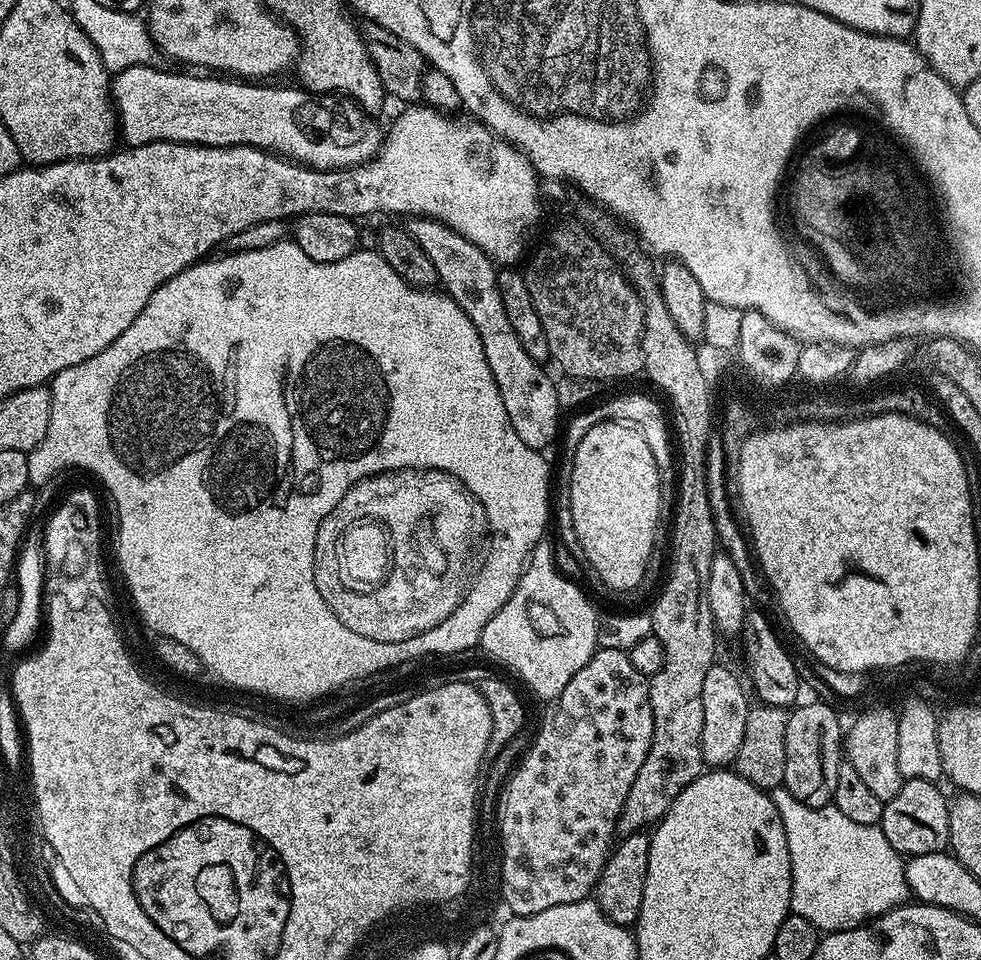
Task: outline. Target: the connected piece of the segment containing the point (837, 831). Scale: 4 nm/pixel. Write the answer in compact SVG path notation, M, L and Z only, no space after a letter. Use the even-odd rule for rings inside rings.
M782 786L770 792L774 806L778 810L778 818L782 818L782 826L786 830L786 846L790 850L790 866L792 867L792 907L791 915L806 918L819 928L821 933L841 932L847 928L858 928L869 920L886 914L891 908L899 908L909 899L904 873L905 857L886 842L886 834L875 824L859 824L846 818L835 803L821 808L806 806L798 798L794 798Z

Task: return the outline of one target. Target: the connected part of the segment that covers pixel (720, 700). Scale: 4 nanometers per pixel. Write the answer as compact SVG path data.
M717 662L706 670L706 679L702 681L702 758L712 770L724 770L735 765L738 749L742 747L742 734L746 734L746 714L750 707L746 684L739 680L723 662Z

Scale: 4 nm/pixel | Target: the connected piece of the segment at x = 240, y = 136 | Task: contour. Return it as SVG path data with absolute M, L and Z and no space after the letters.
M139 64L123 68L121 72L115 73L110 80L110 95L116 110L116 119L118 121L118 132L125 145L137 148L150 142L178 142L179 144L201 144L202 146L250 146L251 148L263 148L265 152L275 153L277 156L285 157L298 164L306 164L310 168L321 170L339 170L341 168L357 168L367 160L373 159L379 152L382 143L382 128L375 124L373 117L365 112L355 100L347 95L340 94L313 94L299 86L293 88L267 88L264 82L245 82L240 78L221 78L216 74L192 74L196 76L187 76L187 71L176 70L180 72L163 72L157 66Z

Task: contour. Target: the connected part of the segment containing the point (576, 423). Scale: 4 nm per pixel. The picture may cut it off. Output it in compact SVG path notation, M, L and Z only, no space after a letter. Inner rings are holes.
M628 392L625 396L616 396L613 400L608 400L605 404L597 403L597 408L589 407L587 410L580 410L575 413L576 416L572 421L567 421L566 427L562 432L562 440L564 436L564 457L560 460L560 489L554 492L554 532L560 535L560 540L568 548L575 549L577 547L576 535L574 534L574 514L570 514L570 474L574 470L574 450L578 450L578 442L582 442L582 438L586 438L586 430L590 430L599 424L601 420L615 420L617 422L627 422L637 429L642 430L642 435L646 446L650 446L650 454L659 457L662 450L660 447L670 442L670 424L666 419L665 409L659 408L654 401L648 396L643 396L640 392Z

